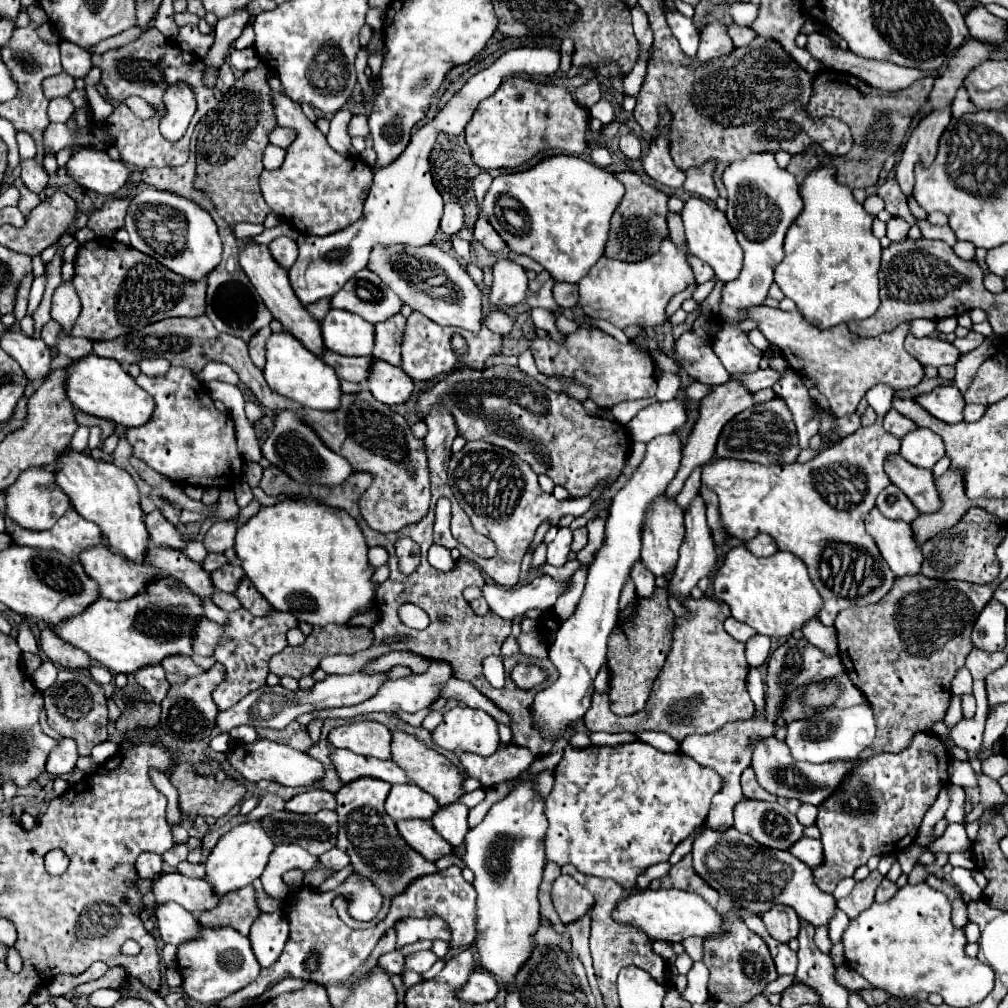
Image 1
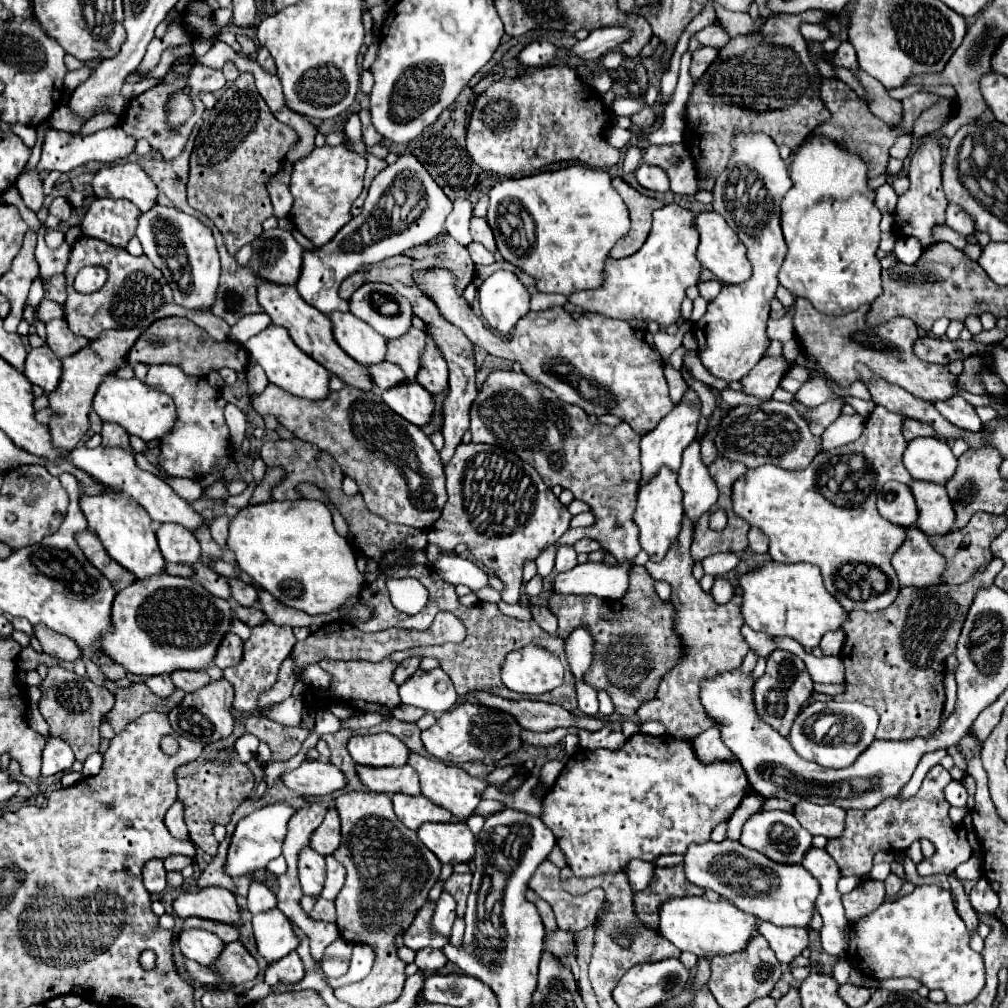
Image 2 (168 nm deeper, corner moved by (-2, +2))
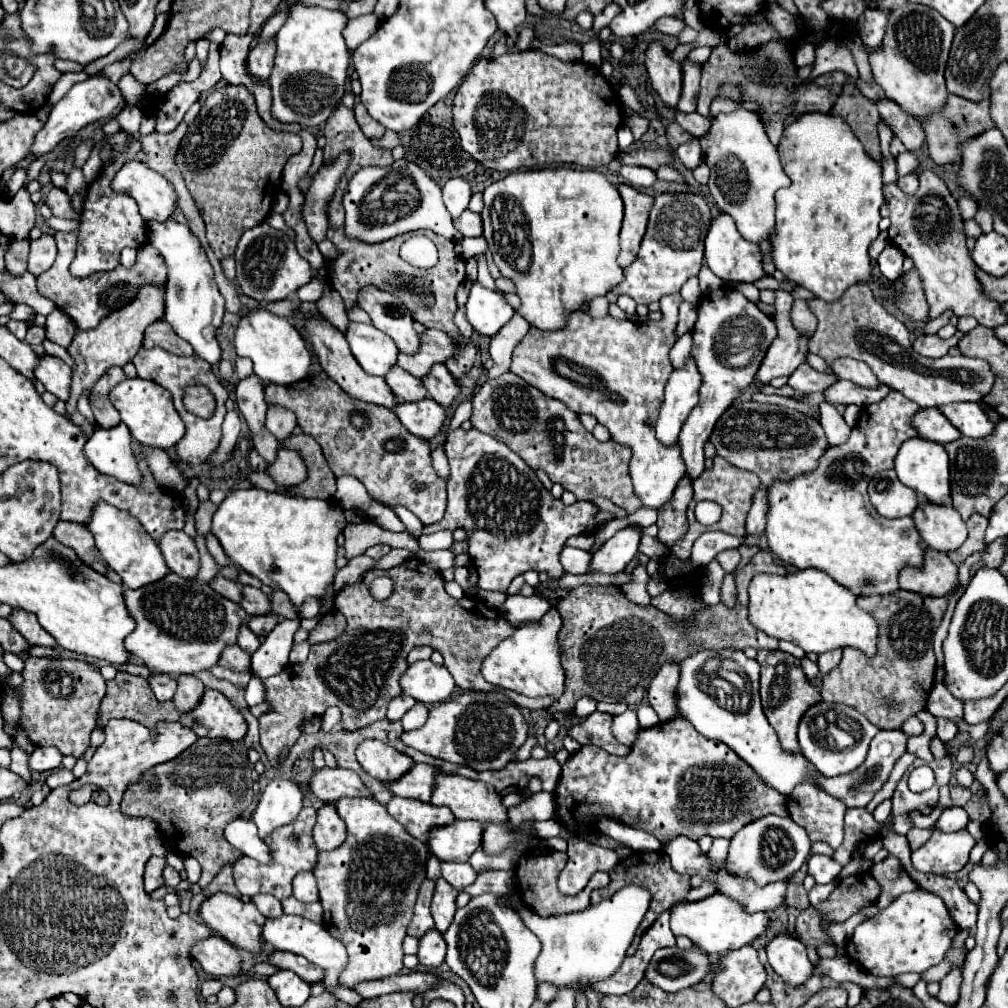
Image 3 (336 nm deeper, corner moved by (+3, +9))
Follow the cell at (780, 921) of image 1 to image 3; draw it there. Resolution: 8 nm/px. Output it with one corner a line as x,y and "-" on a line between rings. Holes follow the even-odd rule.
780,933
768,943
766,955
770,967
790,987
798,987
814,975
814,967
806,955
806,947
788,933

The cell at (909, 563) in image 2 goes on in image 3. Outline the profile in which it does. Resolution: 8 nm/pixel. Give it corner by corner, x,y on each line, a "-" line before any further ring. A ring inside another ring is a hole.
926,549
924,555
924,567
922,569
912,569
906,567
900,571
900,589
904,591
914,591
918,595
926,595
926,597
942,597
942,595
950,595
958,585
958,567
948,559
948,555

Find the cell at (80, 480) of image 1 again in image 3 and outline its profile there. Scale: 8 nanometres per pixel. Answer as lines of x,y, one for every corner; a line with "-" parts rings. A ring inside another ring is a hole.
100,503
94,509
94,517
88,525
96,539
96,547
102,553
104,561
122,577
124,587
128,589
140,589
150,583
156,583
158,579
164,579
166,573
170,573
168,565
164,563
164,557
160,553
160,547
150,535
146,535
144,527
134,519
130,513
110,507
108,503

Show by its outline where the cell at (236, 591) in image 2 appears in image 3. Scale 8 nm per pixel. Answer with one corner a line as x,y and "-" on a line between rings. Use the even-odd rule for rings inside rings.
244,587
242,593
244,593
244,599
242,599
240,605
248,615
270,615
272,613
270,597
264,595
260,589

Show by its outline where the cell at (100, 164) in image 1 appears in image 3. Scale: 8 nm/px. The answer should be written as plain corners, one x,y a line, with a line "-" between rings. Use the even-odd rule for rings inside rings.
130,161
114,177
112,189
118,193
130,195
138,207
140,215
146,221
160,221
172,217
176,209
176,191
174,187
146,163

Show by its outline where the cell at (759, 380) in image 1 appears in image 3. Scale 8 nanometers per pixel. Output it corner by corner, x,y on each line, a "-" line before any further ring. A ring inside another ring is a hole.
802,363
792,375
788,385
802,391
802,393
814,393
814,391
826,391
826,387
832,387
838,381
836,375
822,373
812,369
808,363

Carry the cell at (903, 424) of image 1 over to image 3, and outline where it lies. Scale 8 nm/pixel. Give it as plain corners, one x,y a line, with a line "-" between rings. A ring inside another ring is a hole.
920,409
914,415
914,427
918,429
920,437
946,445
958,439
962,433
942,415
940,409

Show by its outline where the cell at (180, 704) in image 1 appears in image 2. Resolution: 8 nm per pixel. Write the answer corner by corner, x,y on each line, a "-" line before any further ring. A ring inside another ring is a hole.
221,678
221,680
213,680
207,686
185,694
183,702
179,706
175,706
167,718
171,728
183,736
189,738
193,742
201,742
201,744
211,744
215,740
227,738
233,732
233,716
231,716
231,700
233,700
233,688
231,682

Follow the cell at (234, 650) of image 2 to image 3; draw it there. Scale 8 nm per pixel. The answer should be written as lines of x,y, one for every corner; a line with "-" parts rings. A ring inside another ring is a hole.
230,645
224,649
218,665
230,669
230,671
248,671
250,669
250,655
242,651
238,645

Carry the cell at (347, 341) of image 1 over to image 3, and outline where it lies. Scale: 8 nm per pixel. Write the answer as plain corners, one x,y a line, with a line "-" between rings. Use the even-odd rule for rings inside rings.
350,323
346,331
346,341
356,361
368,375
386,377
386,371
390,371
390,367
396,365
398,359
396,343
374,325

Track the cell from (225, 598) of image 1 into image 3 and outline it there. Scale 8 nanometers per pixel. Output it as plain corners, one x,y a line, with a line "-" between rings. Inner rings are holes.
260,615
260,617
252,617
248,627
258,635
258,637
266,637
274,627
278,625
278,617
276,615

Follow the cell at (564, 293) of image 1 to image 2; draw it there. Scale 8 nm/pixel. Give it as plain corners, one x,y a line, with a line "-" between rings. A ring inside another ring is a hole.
533,294
531,296
531,310
547,310
551,306
561,306
567,302
567,296
563,294

